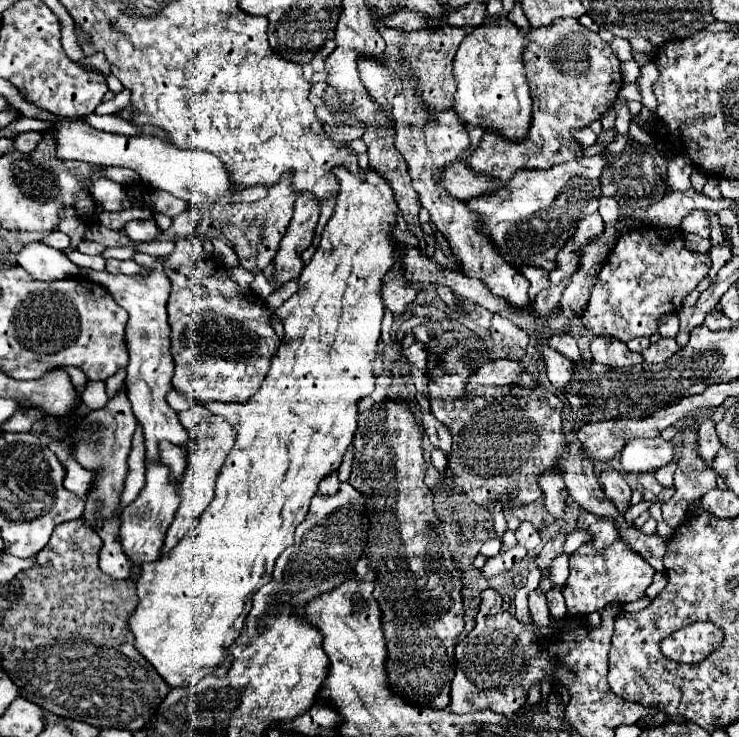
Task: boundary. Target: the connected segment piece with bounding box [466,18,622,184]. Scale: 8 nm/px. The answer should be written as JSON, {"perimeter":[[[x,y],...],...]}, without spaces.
{"perimeter":[[[558,18],[550,26],[532,28],[528,40],[524,68],[534,100],[528,134],[520,140],[510,140],[496,130],[488,130],[466,160],[470,168],[486,172],[502,184],[506,184],[518,168],[550,168],[572,160],[580,148],[570,138],[570,128],[582,128],[600,120],[622,88],[620,60],[612,54],[610,44],[596,32],[584,28],[576,18]]]}

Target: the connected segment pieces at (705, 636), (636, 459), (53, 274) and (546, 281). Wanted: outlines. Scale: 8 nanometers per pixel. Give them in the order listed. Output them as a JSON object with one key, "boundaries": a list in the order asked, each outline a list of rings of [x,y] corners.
{"boundaries":[[[[695,622],[662,640],[662,656],[674,662],[704,660],[714,644],[722,642],[722,630],[710,622]]],[[[636,438],[628,440],[620,452],[620,464],[626,472],[650,472],[666,466],[672,460],[672,444],[662,438]]],[[[32,242],[22,248],[18,254],[18,264],[34,278],[34,280],[68,280],[80,274],[80,266],[70,262],[60,250]]],[[[522,266],[520,270],[530,280],[530,287],[528,289],[530,301],[535,299],[535,294],[550,286],[550,276],[548,276],[548,272],[544,268],[538,268],[538,266]]]]}

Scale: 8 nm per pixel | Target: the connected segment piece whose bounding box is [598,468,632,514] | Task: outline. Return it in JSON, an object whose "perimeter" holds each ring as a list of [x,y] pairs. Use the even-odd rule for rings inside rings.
{"perimeter":[[[606,468],[606,470],[602,470],[598,480],[600,480],[600,486],[602,486],[606,498],[610,498],[614,504],[622,504],[622,514],[624,514],[628,510],[628,506],[630,506],[632,490],[628,488],[622,474],[618,470],[614,470],[614,468]]]}

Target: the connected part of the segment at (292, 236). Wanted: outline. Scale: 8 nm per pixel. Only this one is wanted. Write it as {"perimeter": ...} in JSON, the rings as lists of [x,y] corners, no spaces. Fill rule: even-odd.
{"perimeter":[[[302,192],[294,204],[294,216],[290,220],[290,226],[280,240],[278,256],[274,258],[276,264],[276,276],[274,284],[276,288],[288,282],[290,278],[298,276],[304,268],[304,262],[300,260],[302,252],[310,246],[314,228],[320,218],[320,206],[322,200],[312,192]]]}

